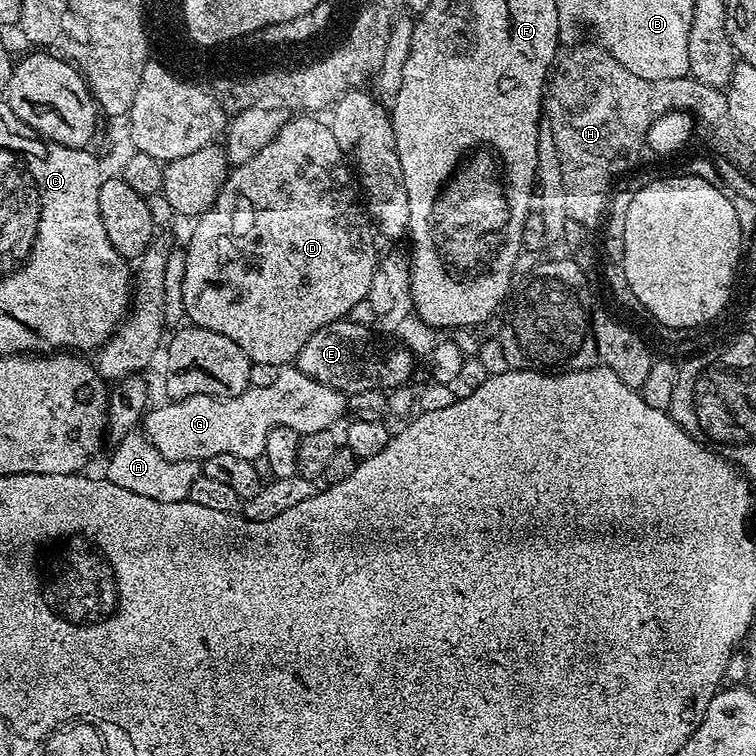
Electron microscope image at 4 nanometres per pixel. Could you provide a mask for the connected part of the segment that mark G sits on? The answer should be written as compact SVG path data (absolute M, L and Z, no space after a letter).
M288 366L280 371L275 383L250 386L237 396L191 396L179 402L163 403L157 408L156 405L149 407L142 421L147 438L166 459L192 459L201 462L206 458L214 458L214 454L238 454L238 458L259 461L264 455L266 434L270 434L274 426L290 426L290 430L303 437L331 429L339 422L340 415L345 415L346 412L346 396L343 393L308 377L295 366Z

